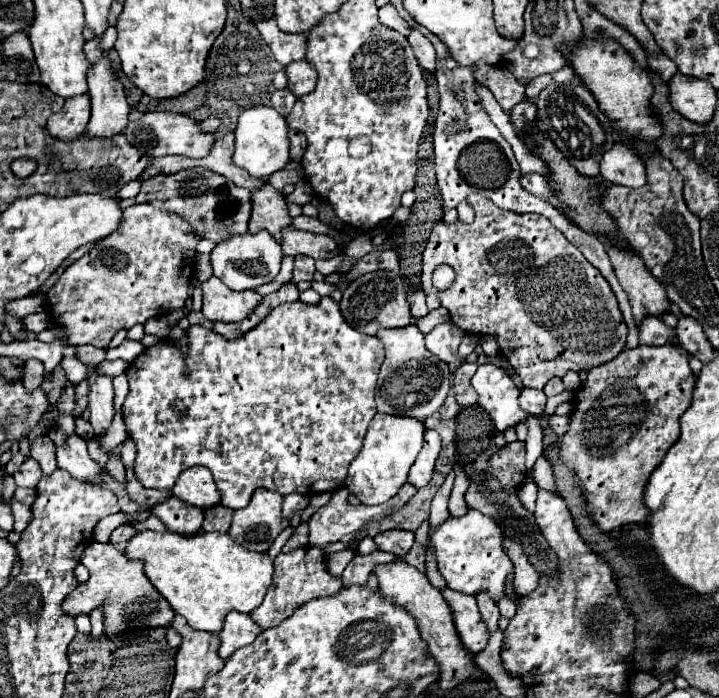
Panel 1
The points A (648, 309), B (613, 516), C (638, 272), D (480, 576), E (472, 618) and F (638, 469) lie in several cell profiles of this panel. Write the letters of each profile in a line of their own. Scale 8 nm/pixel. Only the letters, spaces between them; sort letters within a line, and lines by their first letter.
A C
B F
D
E

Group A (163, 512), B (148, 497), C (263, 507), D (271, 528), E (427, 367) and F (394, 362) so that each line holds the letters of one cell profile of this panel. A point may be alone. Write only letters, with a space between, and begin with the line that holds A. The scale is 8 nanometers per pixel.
A
B
C D
E F

